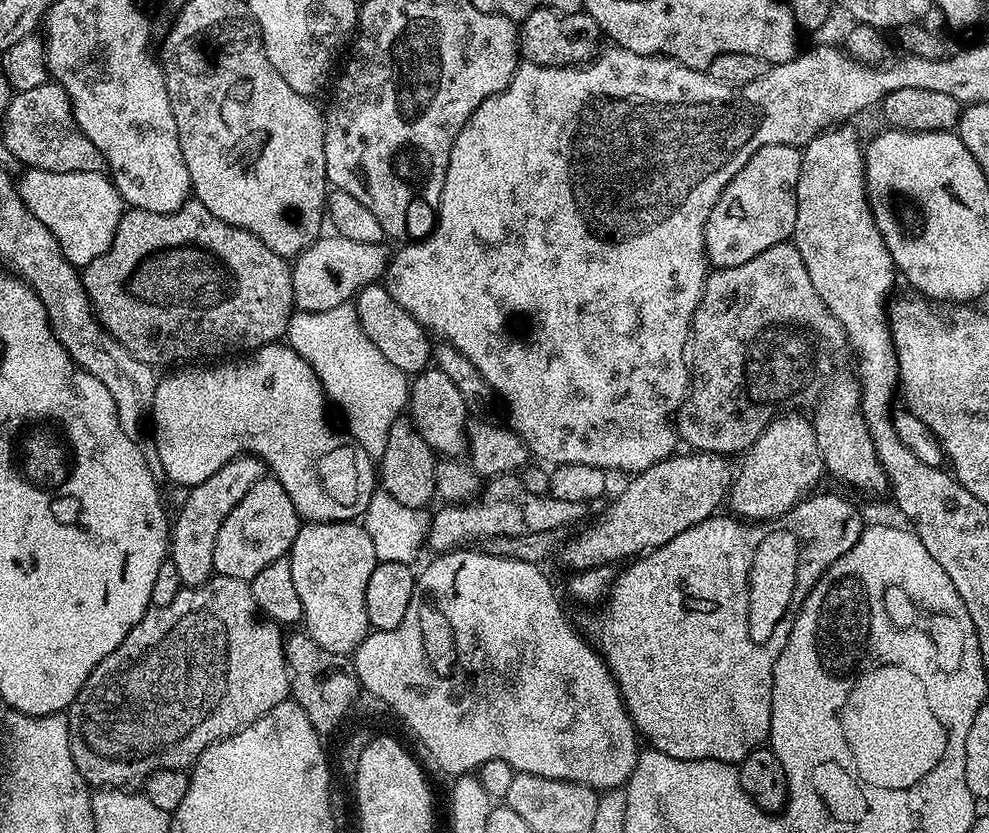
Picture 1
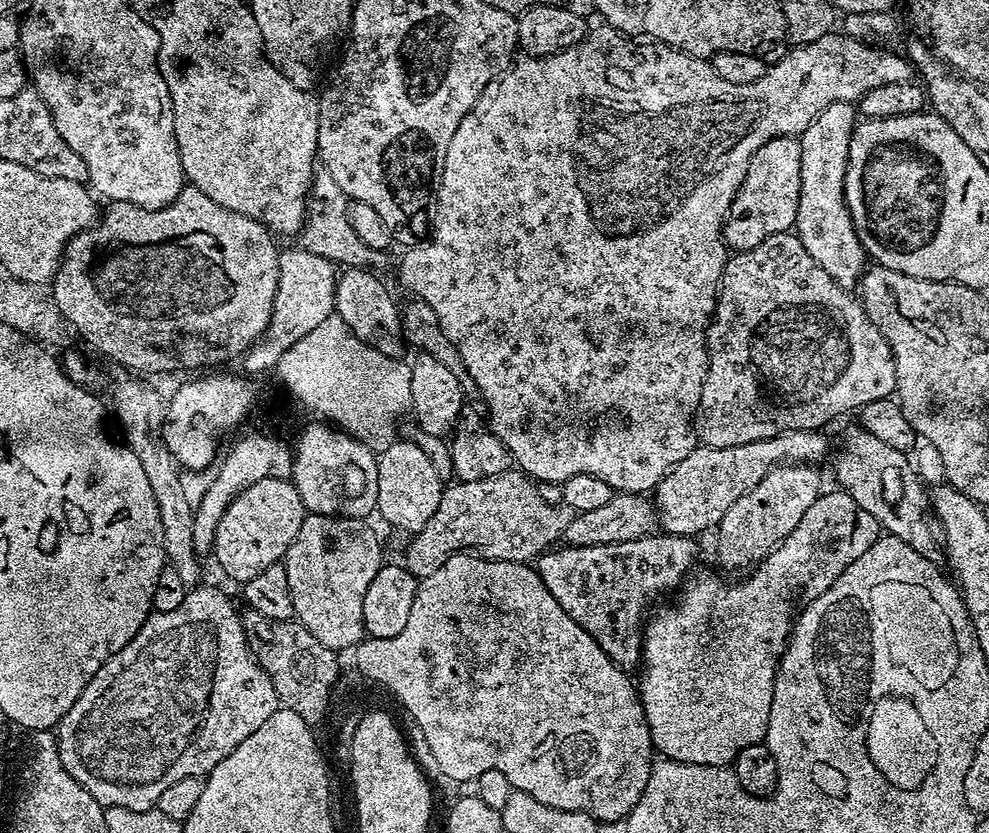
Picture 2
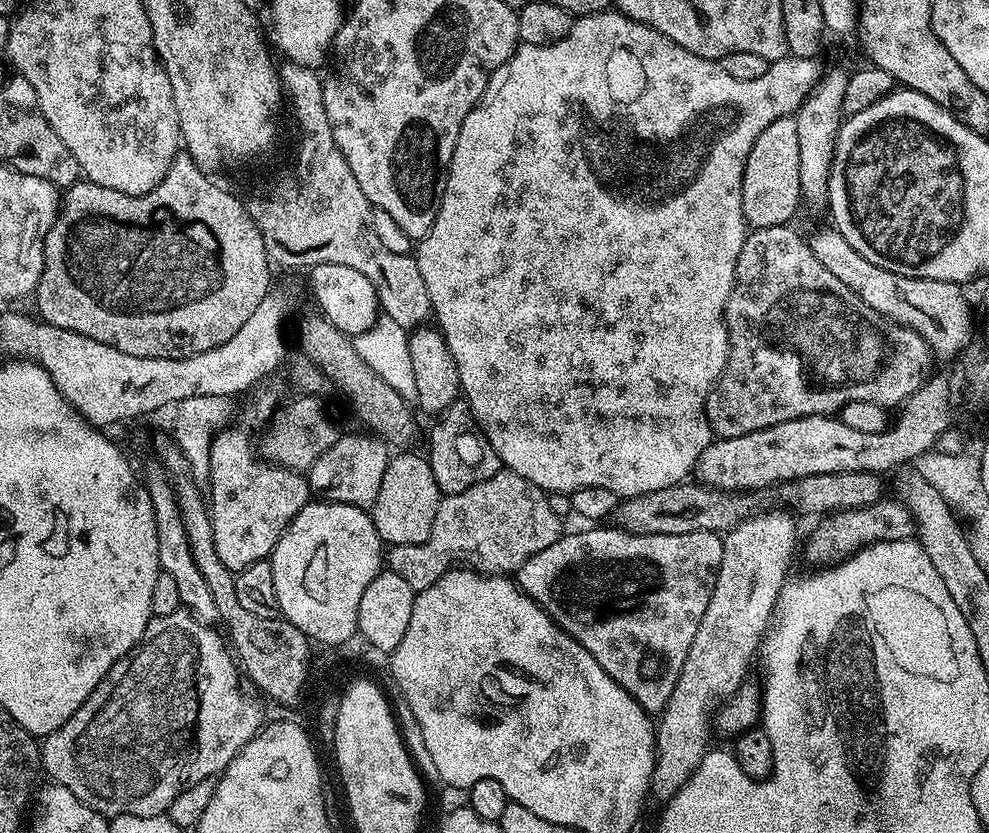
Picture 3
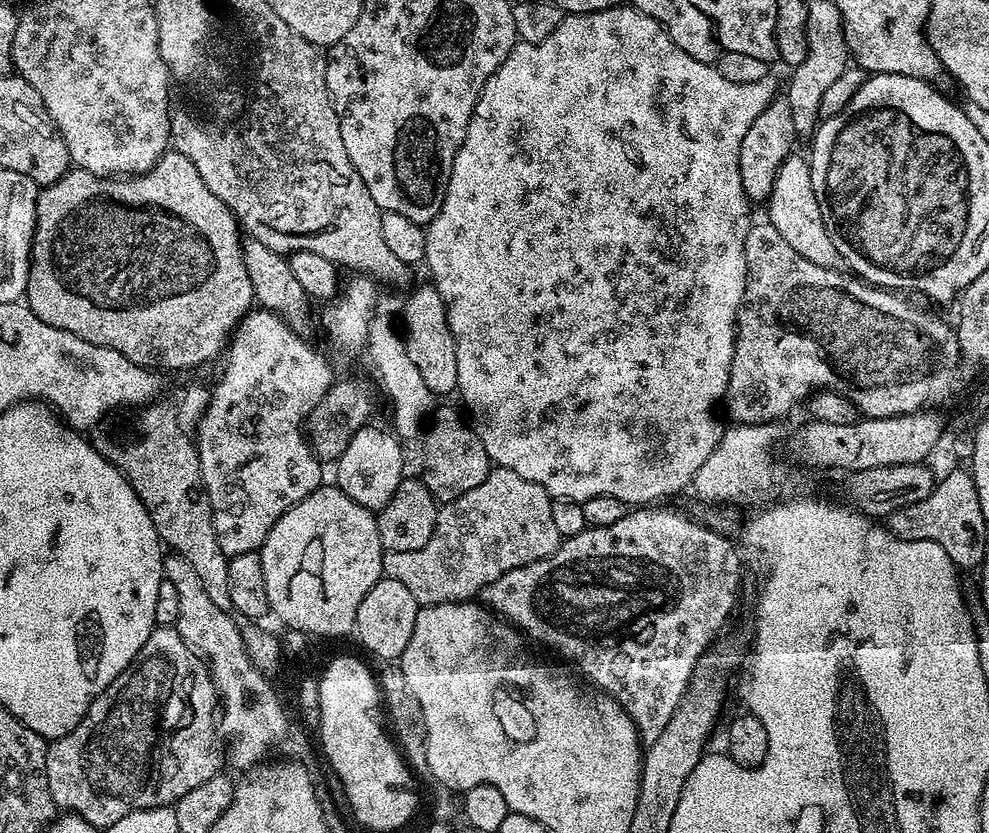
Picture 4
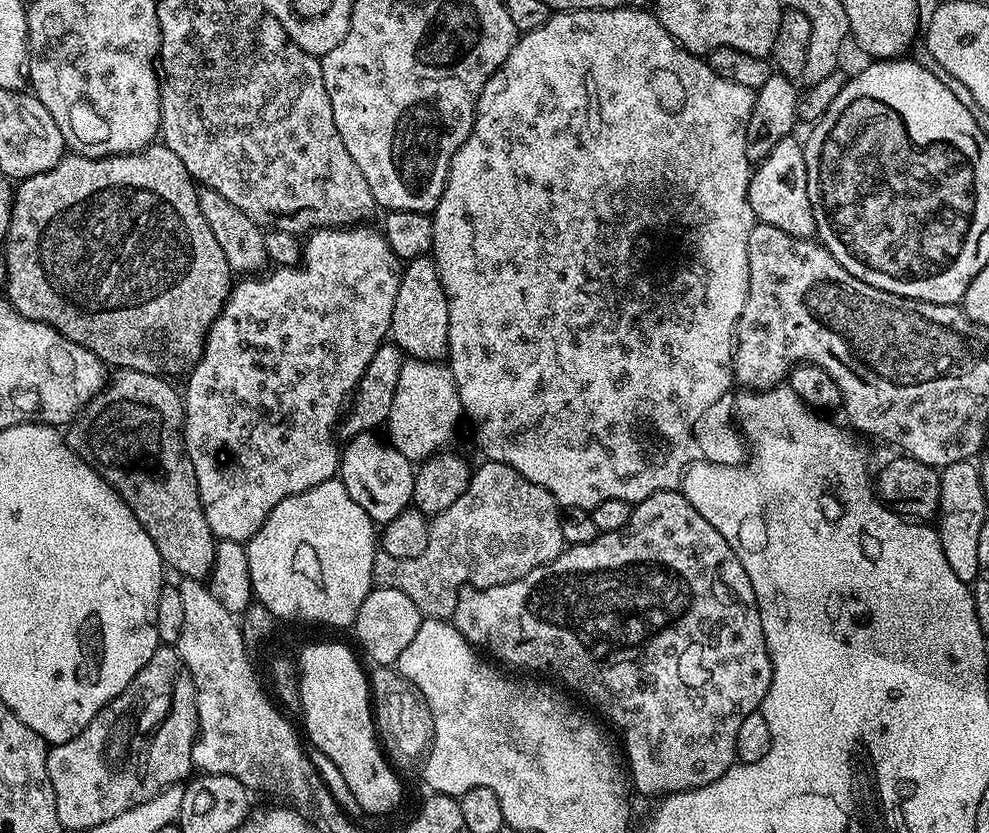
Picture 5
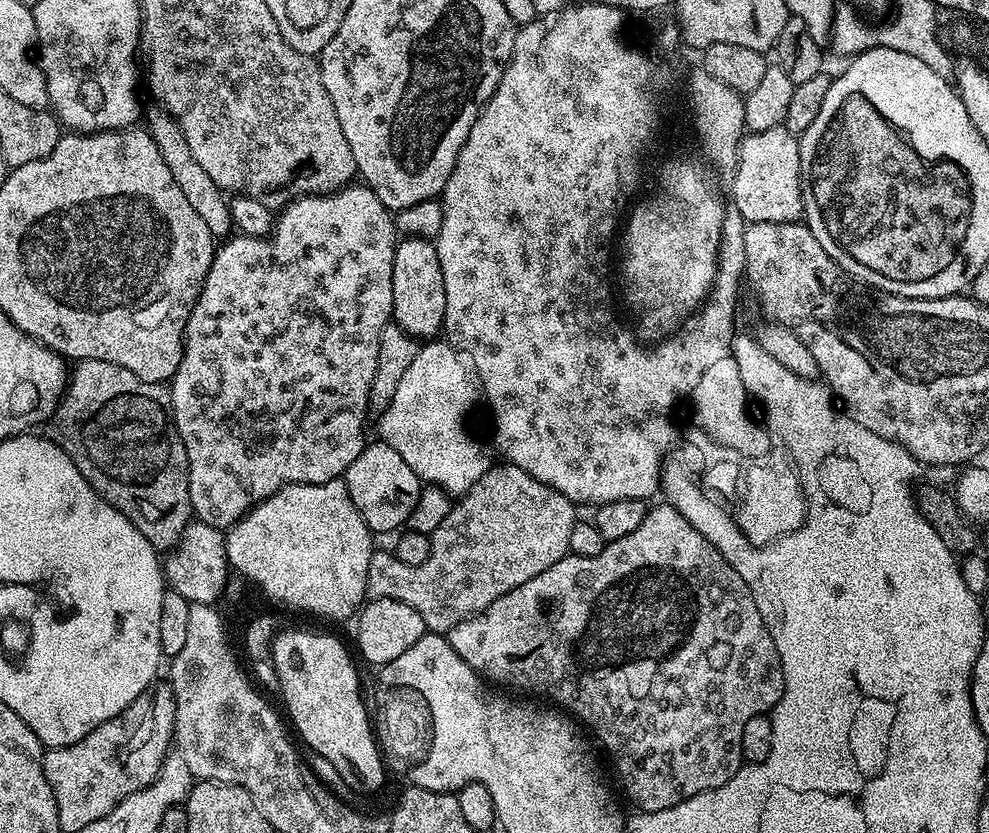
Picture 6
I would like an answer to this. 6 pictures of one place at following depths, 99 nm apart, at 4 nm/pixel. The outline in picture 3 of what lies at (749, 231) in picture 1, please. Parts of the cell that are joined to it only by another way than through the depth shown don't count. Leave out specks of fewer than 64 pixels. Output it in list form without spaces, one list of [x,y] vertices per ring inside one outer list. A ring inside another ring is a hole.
[[[795,115],[783,116],[778,118],[778,122],[770,122],[770,126],[758,134],[754,146],[748,152],[740,191],[744,223],[752,230],[788,224],[801,202],[798,126]]]

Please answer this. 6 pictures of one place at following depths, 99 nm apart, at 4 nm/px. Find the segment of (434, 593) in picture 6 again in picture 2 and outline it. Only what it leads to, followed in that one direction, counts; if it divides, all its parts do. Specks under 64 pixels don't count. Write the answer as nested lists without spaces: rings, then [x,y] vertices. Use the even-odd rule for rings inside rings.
[[[519,470],[478,478],[474,482],[452,482],[445,487],[430,522],[409,539],[412,541],[402,563],[408,573],[417,578],[434,574],[438,566],[458,552],[522,564],[549,551],[552,542],[561,539],[573,515],[572,508],[564,503],[546,502],[546,498],[538,494],[536,484]]]

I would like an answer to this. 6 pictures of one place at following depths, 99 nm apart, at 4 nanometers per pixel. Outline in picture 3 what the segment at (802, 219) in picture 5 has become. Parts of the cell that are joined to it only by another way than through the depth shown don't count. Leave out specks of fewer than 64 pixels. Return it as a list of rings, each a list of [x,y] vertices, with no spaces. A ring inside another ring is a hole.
[[[825,228],[812,237],[809,235],[806,247],[814,254],[814,258],[818,258],[818,262],[822,262],[822,266],[826,266],[826,270],[830,270],[830,274],[834,274],[834,278],[838,278],[838,282],[850,286],[850,290],[854,290],[854,294],[858,294],[866,306],[893,324],[901,324],[911,332],[917,332],[928,343],[928,351],[933,357],[941,356],[951,361],[973,343],[972,308],[967,298],[960,293],[961,285],[926,278],[906,278],[906,274],[882,270],[882,266],[866,262],[866,258],[853,250],[835,228]]]

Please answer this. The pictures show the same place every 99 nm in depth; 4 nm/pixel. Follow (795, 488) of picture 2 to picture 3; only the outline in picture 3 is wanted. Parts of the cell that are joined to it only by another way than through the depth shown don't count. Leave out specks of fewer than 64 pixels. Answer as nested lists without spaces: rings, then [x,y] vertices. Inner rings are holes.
[[[760,510],[755,515],[746,517],[736,528],[727,531],[723,537],[724,549],[722,562],[716,572],[716,585],[710,594],[710,606],[698,622],[694,642],[688,651],[686,662],[678,674],[678,682],[659,717],[656,729],[656,765],[652,775],[651,799],[667,802],[682,790],[682,786],[694,774],[699,764],[703,764],[708,752],[708,739],[714,733],[714,717],[724,701],[730,699],[745,683],[752,656],[757,655],[764,633],[770,627],[773,612],[776,611],[776,599],[780,597],[782,586],[789,579],[788,563],[792,560],[792,551],[796,548],[796,524],[792,521],[793,513],[766,512]]]

